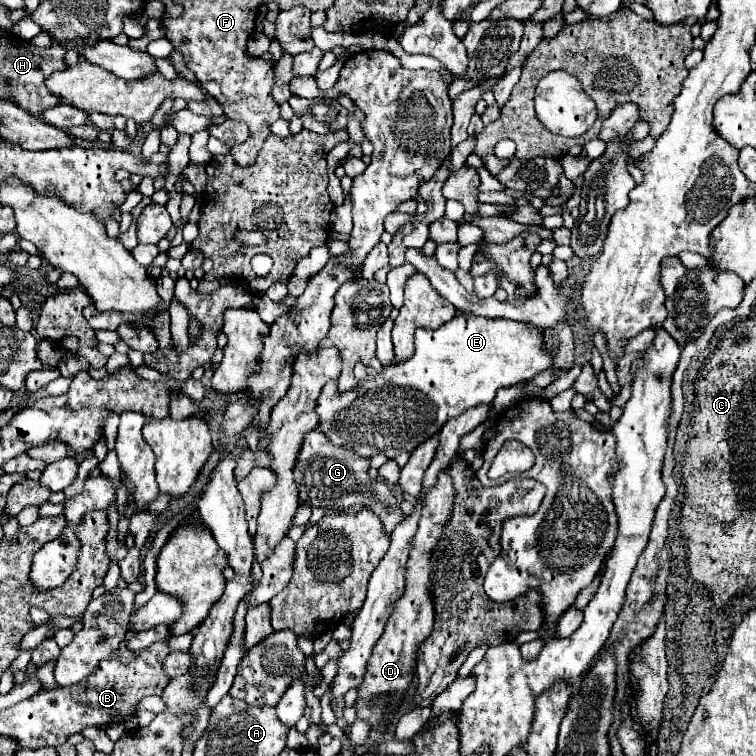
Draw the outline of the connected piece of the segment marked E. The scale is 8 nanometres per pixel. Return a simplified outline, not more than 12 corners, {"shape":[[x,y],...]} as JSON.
{"shape":[[455,315],[317,399],[319,429],[393,459],[553,365],[545,331]]}

